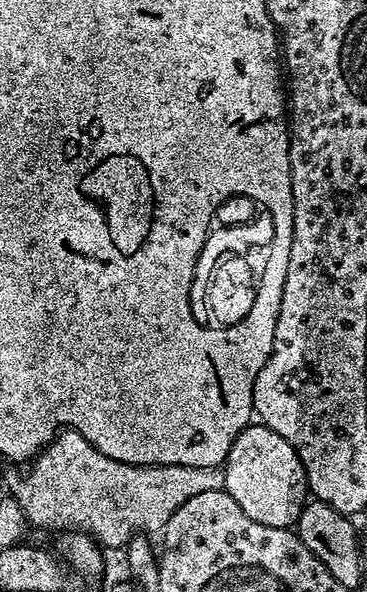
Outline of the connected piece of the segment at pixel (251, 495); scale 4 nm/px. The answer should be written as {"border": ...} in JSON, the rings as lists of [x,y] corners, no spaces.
{"border":[[[261,422],[247,424],[228,450],[224,473],[224,491],[236,500],[236,506],[240,506],[252,522],[277,528],[297,525],[298,515],[308,500],[306,475],[296,450],[292,450],[276,430]]]}

